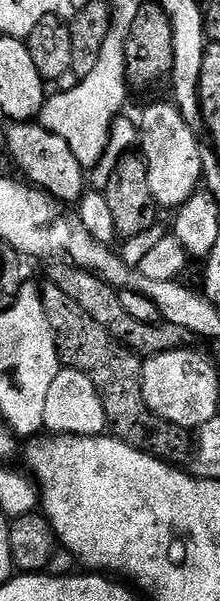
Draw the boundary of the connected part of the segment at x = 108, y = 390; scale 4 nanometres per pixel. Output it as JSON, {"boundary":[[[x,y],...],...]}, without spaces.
{"boundary":[[[45,283],[45,286],[40,286],[39,292],[41,302],[49,316],[49,322],[53,324],[53,333],[57,337],[57,354],[61,357],[62,366],[83,371],[93,380],[99,391],[99,399],[103,399],[103,411],[112,436],[121,441],[141,443],[145,437],[145,424],[151,421],[151,414],[143,399],[143,387],[141,386],[142,358],[132,353],[126,345],[119,344],[106,329],[99,327],[99,323],[95,323],[95,319],[91,319],[91,315],[87,315],[87,311],[83,311],[83,307],[75,303],[75,299],[67,299],[67,295],[59,291],[59,287]]]}

